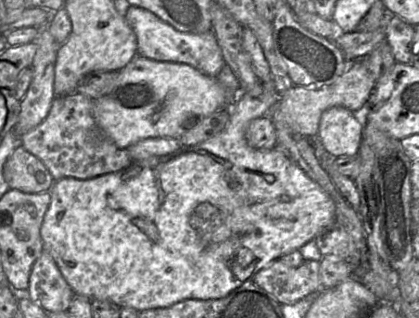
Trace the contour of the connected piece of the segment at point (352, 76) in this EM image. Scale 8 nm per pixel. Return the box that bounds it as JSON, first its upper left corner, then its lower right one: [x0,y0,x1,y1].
[268,58,376,138]

